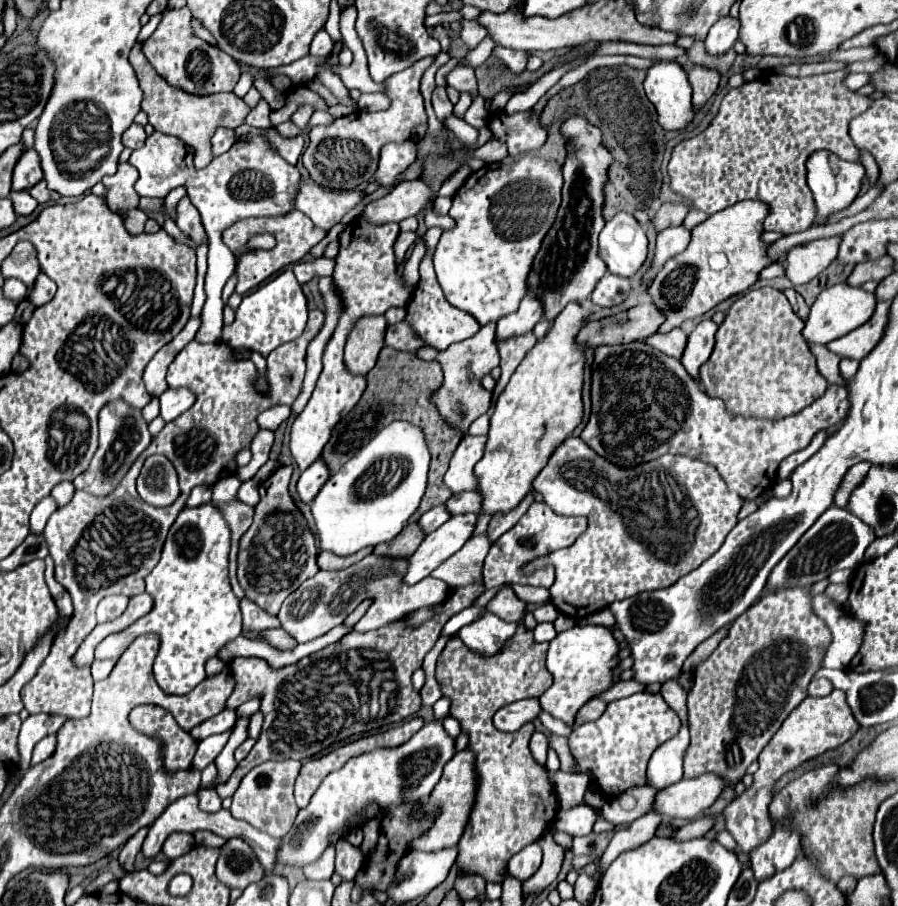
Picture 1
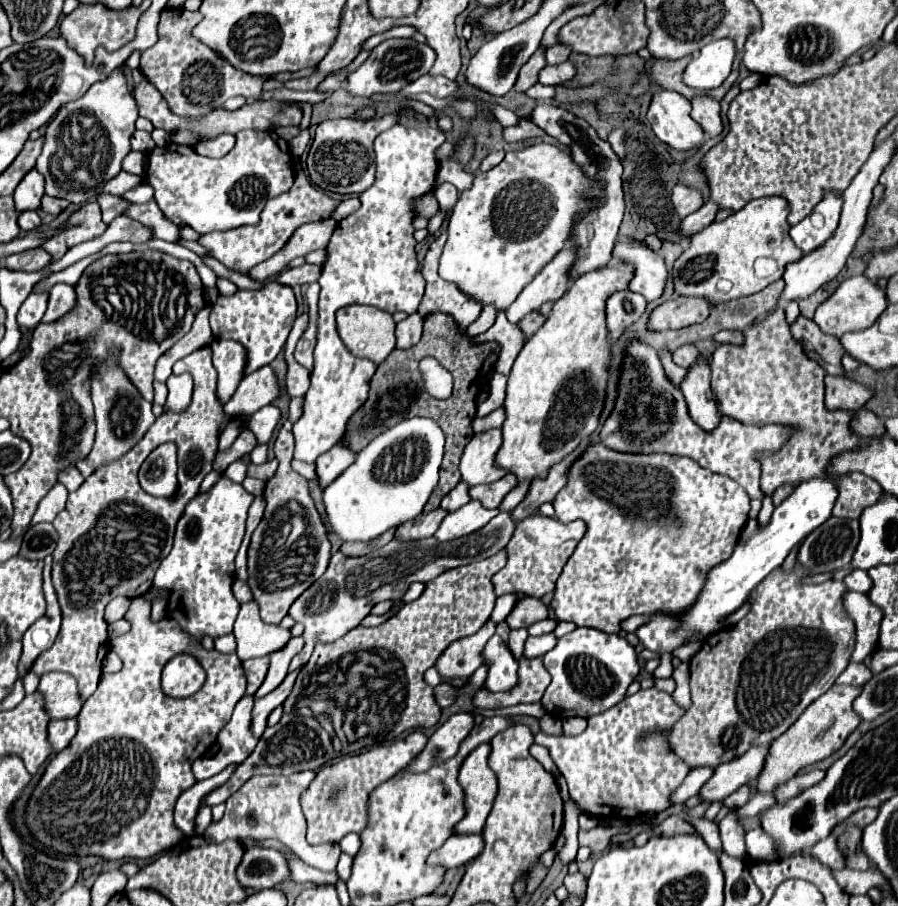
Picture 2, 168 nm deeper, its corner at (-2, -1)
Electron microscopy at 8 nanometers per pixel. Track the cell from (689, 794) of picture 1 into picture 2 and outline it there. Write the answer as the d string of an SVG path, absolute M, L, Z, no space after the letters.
M751 748L741 758L735 758L727 764L721 764L715 768L711 780L703 784L703 790L699 790L701 802L715 802L727 798L731 792L735 792L739 786L755 780L763 768L767 756L767 748Z

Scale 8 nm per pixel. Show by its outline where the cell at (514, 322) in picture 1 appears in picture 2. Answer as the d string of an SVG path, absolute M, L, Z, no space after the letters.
M565 246L535 278L531 284L527 284L527 290L519 294L515 300L515 306L509 306L507 320L519 322L523 316L535 312L545 302L557 302L569 288L567 270L571 268L571 262L575 258L575 250L571 246Z

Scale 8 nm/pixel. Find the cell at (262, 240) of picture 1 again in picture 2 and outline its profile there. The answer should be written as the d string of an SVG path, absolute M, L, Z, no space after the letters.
M297 172L295 184L291 186L291 190L281 194L279 198L273 198L267 202L267 206L261 212L259 224L235 228L231 232L203 234L203 236L199 236L199 244L203 248L207 248L229 270L249 272L251 266L271 258L277 250L281 250L297 226L301 226L305 222L319 222L323 218L331 218L337 206L339 206L337 198L333 198L333 196L325 194L323 190L319 190L317 186L313 186L303 172Z

